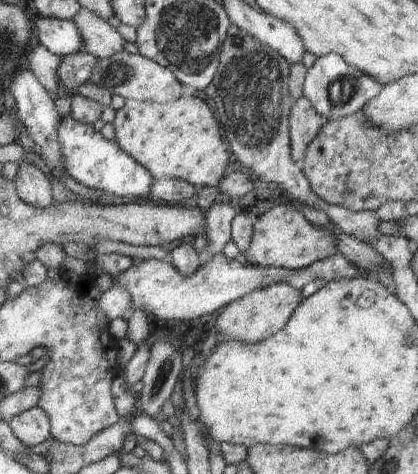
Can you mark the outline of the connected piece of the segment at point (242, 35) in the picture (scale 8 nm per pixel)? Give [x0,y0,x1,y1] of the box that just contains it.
[214,25,382,241]

